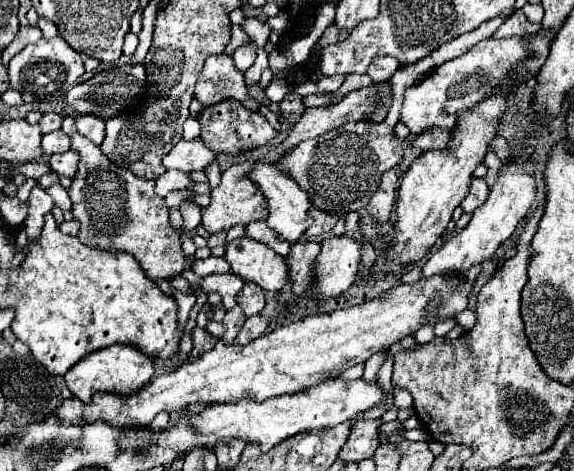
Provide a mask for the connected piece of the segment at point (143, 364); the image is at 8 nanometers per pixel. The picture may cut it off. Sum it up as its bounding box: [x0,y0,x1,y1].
[65,345,153,403]

